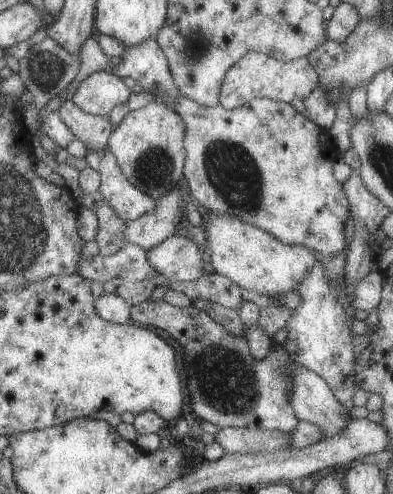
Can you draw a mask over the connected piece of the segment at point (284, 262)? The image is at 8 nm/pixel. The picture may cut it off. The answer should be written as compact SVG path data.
M202 211L207 250L214 272L230 278L242 289L254 290L265 296L279 296L297 290L299 282L315 266L313 251L301 244L287 244L273 238L269 232L229 216Z

